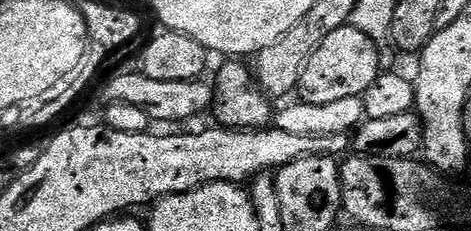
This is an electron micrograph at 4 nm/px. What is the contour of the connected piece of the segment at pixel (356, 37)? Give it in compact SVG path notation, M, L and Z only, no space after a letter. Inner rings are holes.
M351 25L334 29L334 33L322 41L318 53L310 57L310 65L306 65L306 73L302 73L299 98L310 105L330 105L346 97L363 97L382 73L380 51L377 43L362 33L362 29Z

